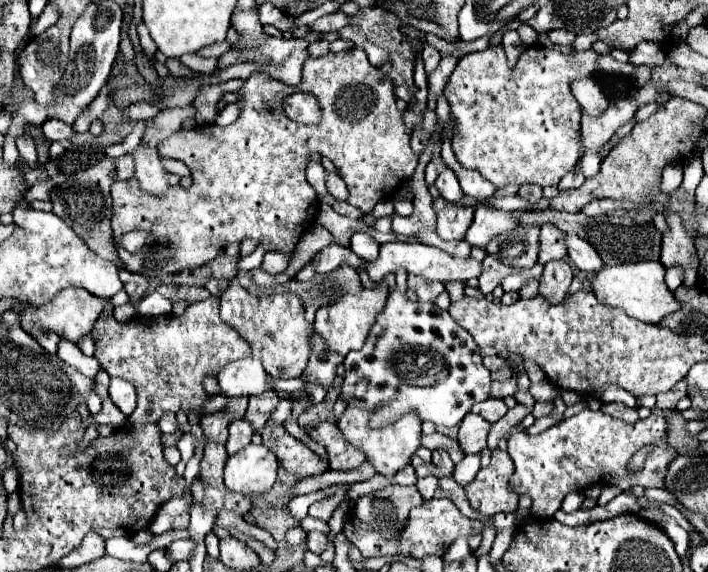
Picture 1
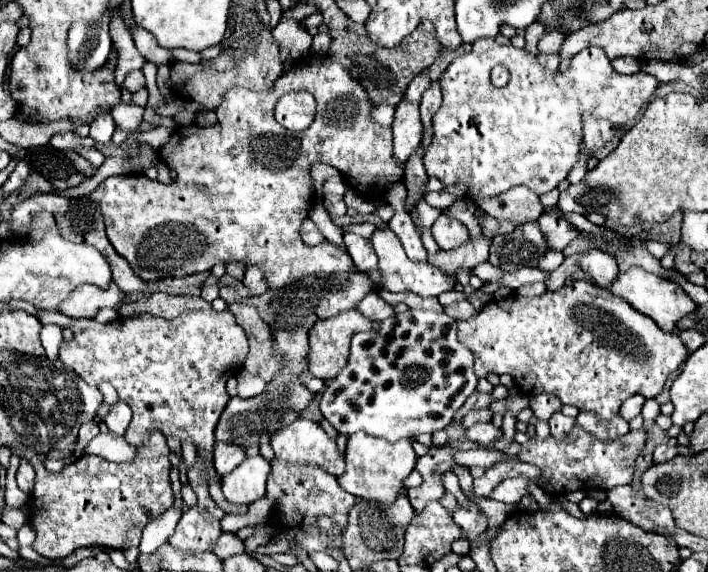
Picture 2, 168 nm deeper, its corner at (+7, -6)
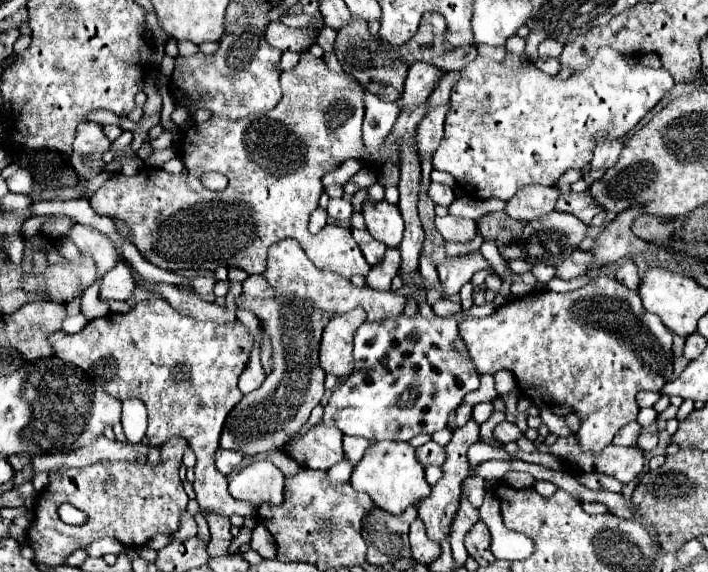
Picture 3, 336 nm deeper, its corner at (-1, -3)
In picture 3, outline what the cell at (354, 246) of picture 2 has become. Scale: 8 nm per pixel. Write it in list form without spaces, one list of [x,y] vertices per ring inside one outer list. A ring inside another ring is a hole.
[[[353,230],[353,238],[359,244],[359,248],[361,248],[361,252],[363,252],[363,256],[365,256],[369,266],[375,266],[377,262],[381,262],[383,254],[387,250],[385,244],[377,242],[375,238],[371,238],[371,234],[367,230]]]

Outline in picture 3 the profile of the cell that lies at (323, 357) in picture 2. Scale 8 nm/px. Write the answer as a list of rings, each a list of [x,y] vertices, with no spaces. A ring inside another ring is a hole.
[[[355,308],[341,316],[333,316],[323,330],[319,364],[327,374],[345,378],[353,372],[353,336],[355,330],[365,322],[365,310]]]

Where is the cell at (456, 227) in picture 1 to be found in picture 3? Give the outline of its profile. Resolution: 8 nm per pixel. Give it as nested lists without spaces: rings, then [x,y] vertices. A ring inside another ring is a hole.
[[[459,216],[435,218],[435,226],[447,242],[471,242],[477,234],[477,224]]]

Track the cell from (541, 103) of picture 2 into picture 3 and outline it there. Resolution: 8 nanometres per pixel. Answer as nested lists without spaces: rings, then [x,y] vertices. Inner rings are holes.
[[[601,48],[591,64],[583,70],[583,72],[575,72],[571,78],[567,80],[557,80],[545,72],[541,72],[525,54],[507,54],[501,62],[495,62],[491,58],[483,58],[481,54],[477,54],[477,58],[473,62],[469,62],[465,68],[461,68],[461,78],[455,82],[455,86],[451,88],[451,108],[447,112],[447,118],[445,118],[445,134],[443,134],[443,140],[437,148],[437,152],[433,154],[433,168],[435,170],[443,170],[443,172],[449,172],[457,184],[469,194],[469,198],[475,198],[475,200],[489,200],[489,198],[499,198],[499,200],[509,200],[521,186],[527,186],[527,184],[541,184],[541,186],[555,186],[557,180],[571,168],[585,168],[591,158],[593,158],[593,148],[597,146],[597,142],[605,140],[605,138],[623,138],[631,128],[637,126],[637,122],[641,118],[645,118],[645,114],[665,96],[665,92],[673,86],[673,78],[671,74],[665,70],[665,68],[659,68],[659,70],[653,70],[653,68],[647,68],[643,64],[629,64],[623,54],[619,54],[617,50],[613,48]]]

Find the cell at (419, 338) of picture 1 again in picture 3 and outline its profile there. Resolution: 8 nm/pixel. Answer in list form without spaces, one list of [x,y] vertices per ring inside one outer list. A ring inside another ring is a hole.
[[[415,314],[411,318],[397,316],[387,318],[385,322],[365,322],[355,332],[355,370],[353,374],[333,390],[323,424],[337,426],[343,434],[363,436],[369,442],[373,440],[411,440],[419,434],[433,434],[447,428],[449,414],[455,412],[465,396],[479,388],[479,372],[465,350],[465,342],[457,332],[457,320],[451,318],[423,318]]]

